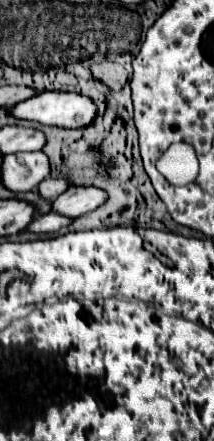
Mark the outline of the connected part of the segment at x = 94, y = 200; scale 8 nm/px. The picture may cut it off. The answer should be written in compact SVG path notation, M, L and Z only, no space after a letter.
M71 186L51 202L51 210L75 220L95 210L103 202L105 202L105 192L99 192L97 188L73 188Z

